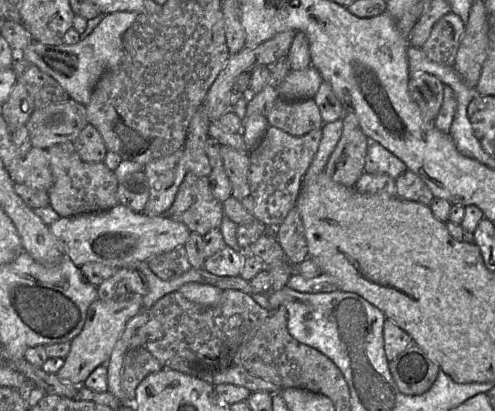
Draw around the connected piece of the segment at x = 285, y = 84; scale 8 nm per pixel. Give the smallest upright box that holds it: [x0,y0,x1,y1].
[279,66,323,101]

